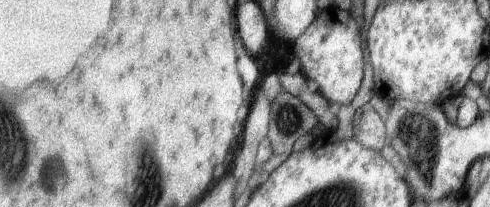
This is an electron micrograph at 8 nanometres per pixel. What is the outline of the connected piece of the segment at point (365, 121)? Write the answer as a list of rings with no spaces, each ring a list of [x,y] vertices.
[[[371,103],[359,107],[353,116],[354,136],[367,148],[381,151],[387,144],[386,122]]]

